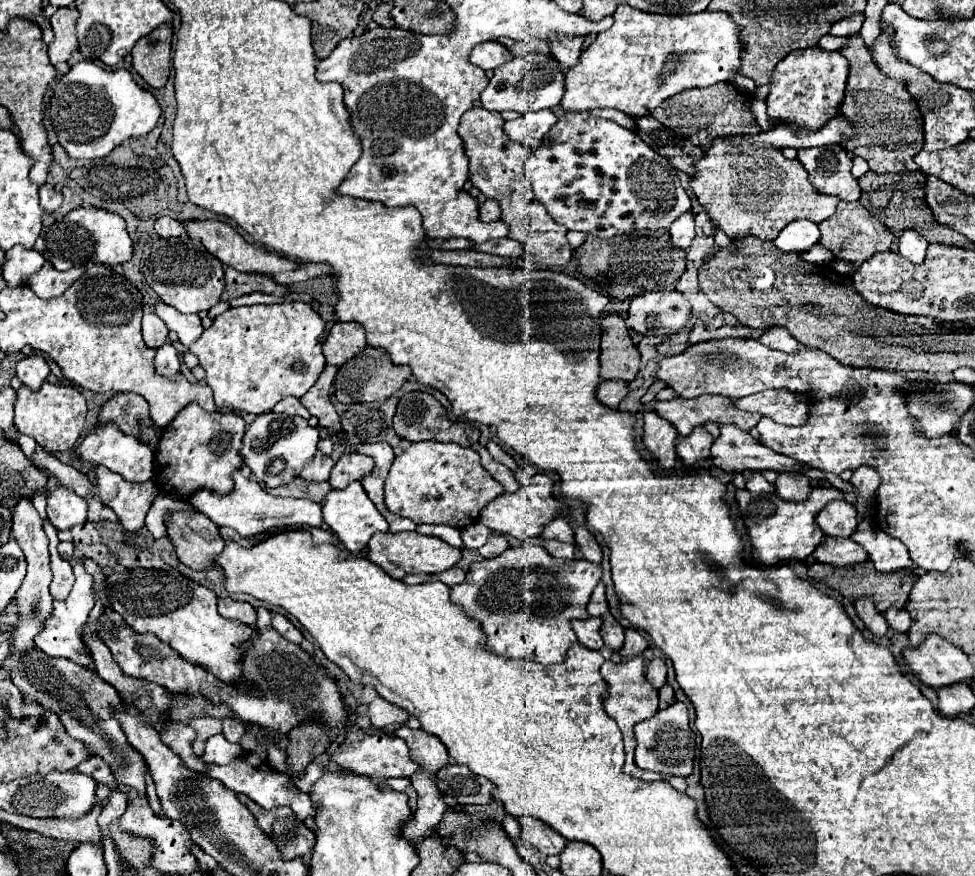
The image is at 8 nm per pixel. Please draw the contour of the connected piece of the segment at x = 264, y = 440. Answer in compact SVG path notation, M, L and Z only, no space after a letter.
M267 412L259 414L255 422L247 428L243 436L241 456L257 480L261 480L269 488L277 488L293 482L299 476L305 462L311 460L311 456L315 456L317 442L319 442L319 430L311 428L307 420L299 416Z

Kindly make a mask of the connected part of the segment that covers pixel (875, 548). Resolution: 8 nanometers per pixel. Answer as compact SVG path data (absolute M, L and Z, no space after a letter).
M863 520L857 528L857 532L851 536L857 544L861 544L869 560L875 564L879 572L895 572L905 568L917 568L913 560L909 558L909 550L901 540L895 540L887 536L885 532L879 532L873 528L867 520Z

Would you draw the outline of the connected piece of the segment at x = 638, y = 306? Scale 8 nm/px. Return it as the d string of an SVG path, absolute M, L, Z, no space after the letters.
M659 290L635 296L625 314L627 328L643 336L669 336L685 328L691 306L677 290Z

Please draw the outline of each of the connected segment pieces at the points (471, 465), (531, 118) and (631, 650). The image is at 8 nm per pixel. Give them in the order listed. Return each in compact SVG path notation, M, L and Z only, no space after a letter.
M415 442L401 456L395 458L389 476L385 480L385 506L397 516L411 518L415 524L445 524L457 530L473 524L479 518L483 506L487 506L495 496L503 494L503 486L491 478L491 474L481 466L479 454L471 448L459 444L443 442Z
M539 110L539 112L529 112L525 116L519 116L517 120L505 122L505 132L513 142L527 144L531 140L541 140L555 122L557 116L551 110Z
M627 628L625 630L625 644L623 644L619 654L623 656L623 660L629 660L633 656L641 656L647 648L649 648L649 642L637 630Z

